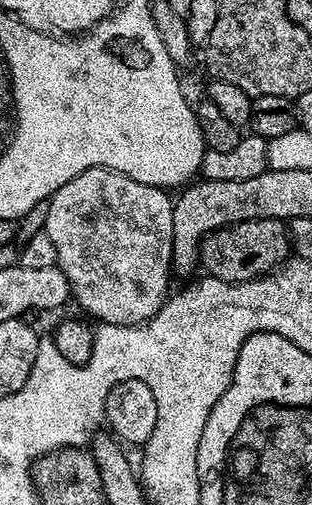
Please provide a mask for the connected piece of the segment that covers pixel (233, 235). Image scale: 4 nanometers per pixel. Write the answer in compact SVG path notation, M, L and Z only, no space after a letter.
M248 219L206 235L199 248L199 267L206 276L219 281L246 283L276 271L290 255L289 228L282 220Z

